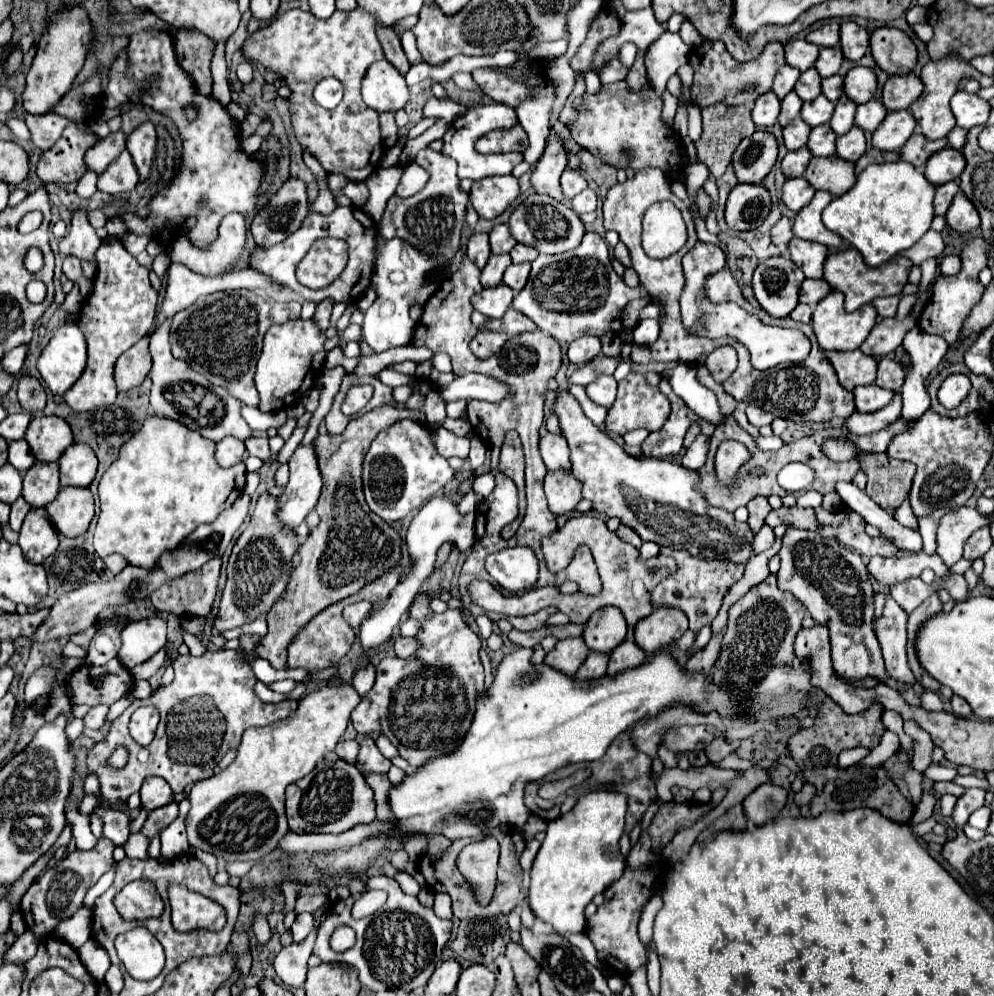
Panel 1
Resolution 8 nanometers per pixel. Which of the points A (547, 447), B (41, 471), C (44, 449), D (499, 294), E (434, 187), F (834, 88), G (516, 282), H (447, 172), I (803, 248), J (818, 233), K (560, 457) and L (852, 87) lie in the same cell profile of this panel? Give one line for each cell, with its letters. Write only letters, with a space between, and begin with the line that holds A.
A K
B
C
D
E H
F
G
I
J
L

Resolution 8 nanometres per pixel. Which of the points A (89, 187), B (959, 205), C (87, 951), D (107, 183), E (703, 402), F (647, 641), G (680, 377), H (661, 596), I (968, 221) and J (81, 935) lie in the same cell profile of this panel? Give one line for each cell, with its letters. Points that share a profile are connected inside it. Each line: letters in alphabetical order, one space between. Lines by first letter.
A
B I
C
D
E G
F
H
J

